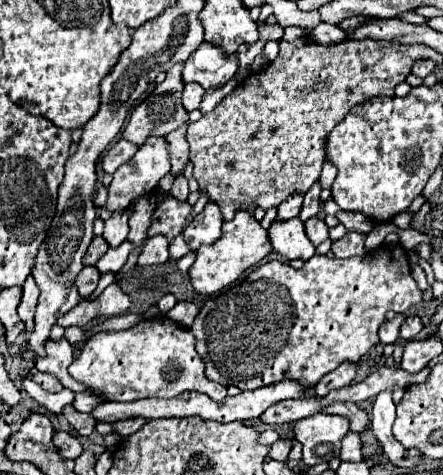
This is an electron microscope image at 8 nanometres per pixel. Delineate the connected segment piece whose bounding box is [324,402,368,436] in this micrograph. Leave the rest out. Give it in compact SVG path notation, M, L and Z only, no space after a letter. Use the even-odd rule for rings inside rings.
M334 402L332 406L328 406L324 410L326 414L340 414L340 416L346 416L350 420L350 432L362 436L364 430L366 430L366 424L368 424L368 414L358 408L356 404L352 402Z

